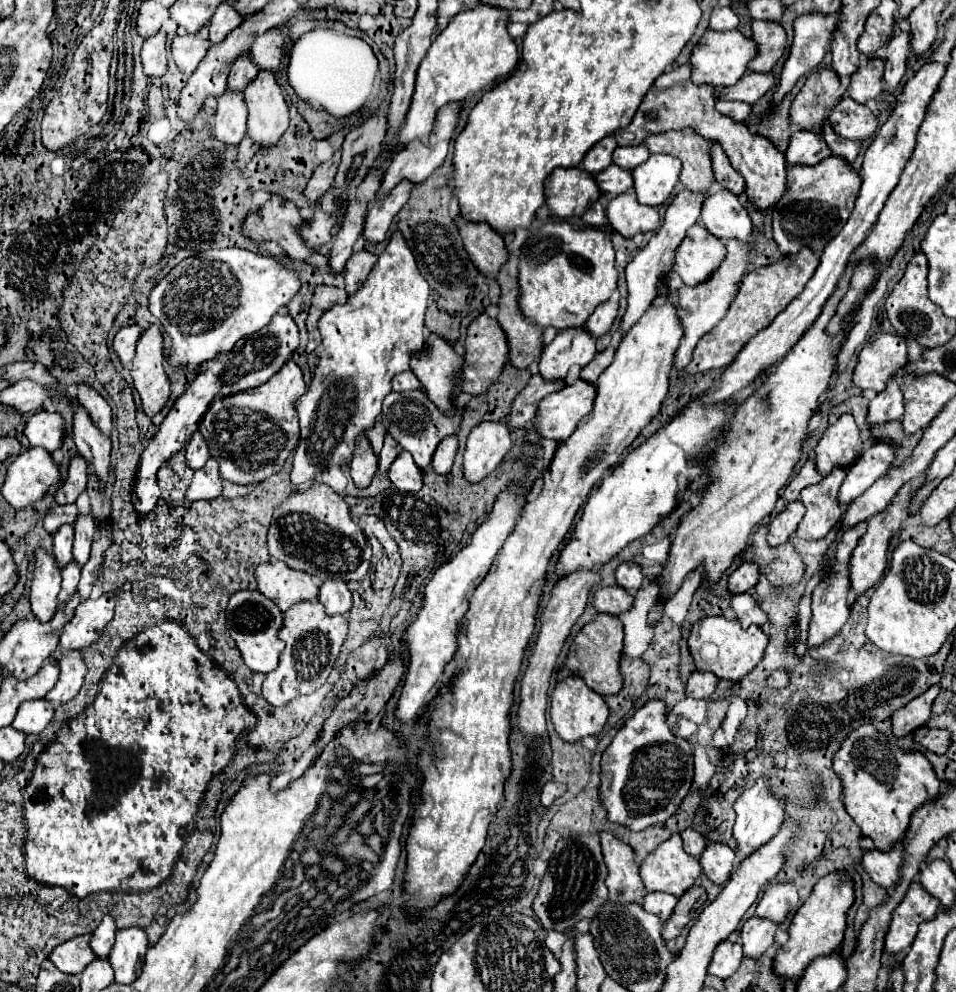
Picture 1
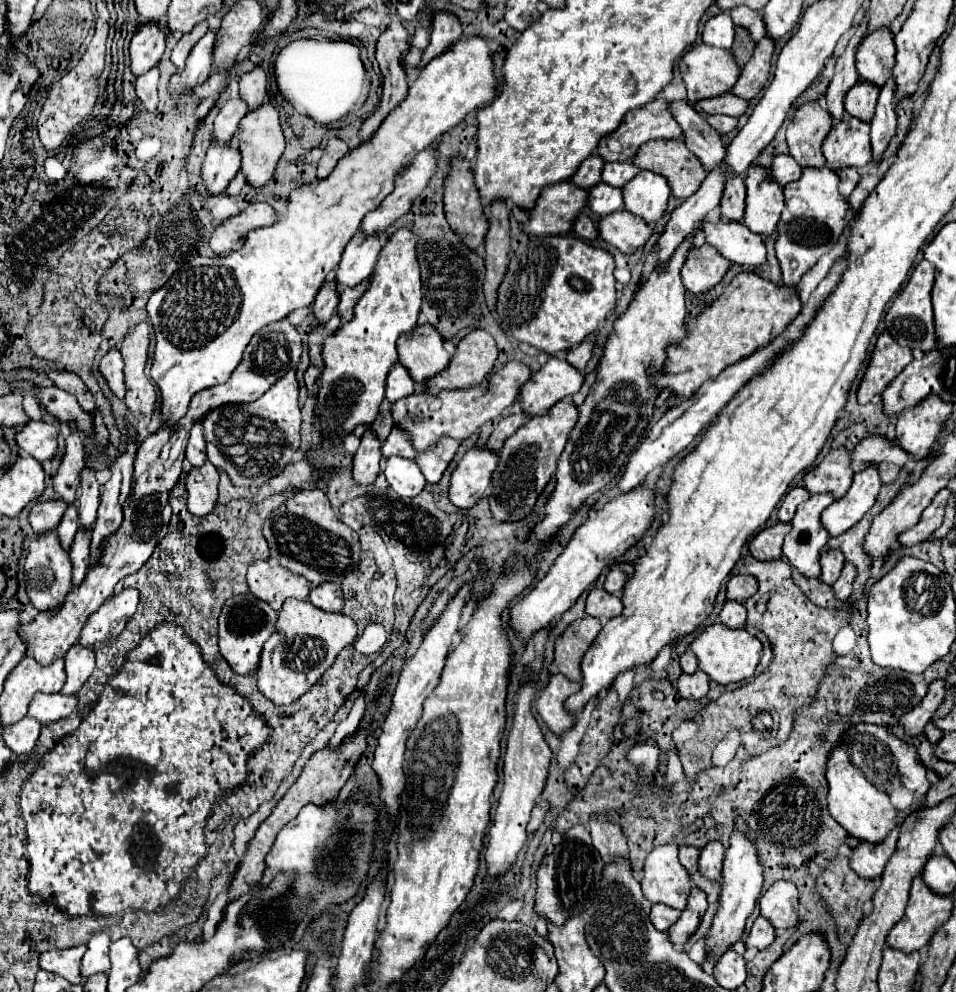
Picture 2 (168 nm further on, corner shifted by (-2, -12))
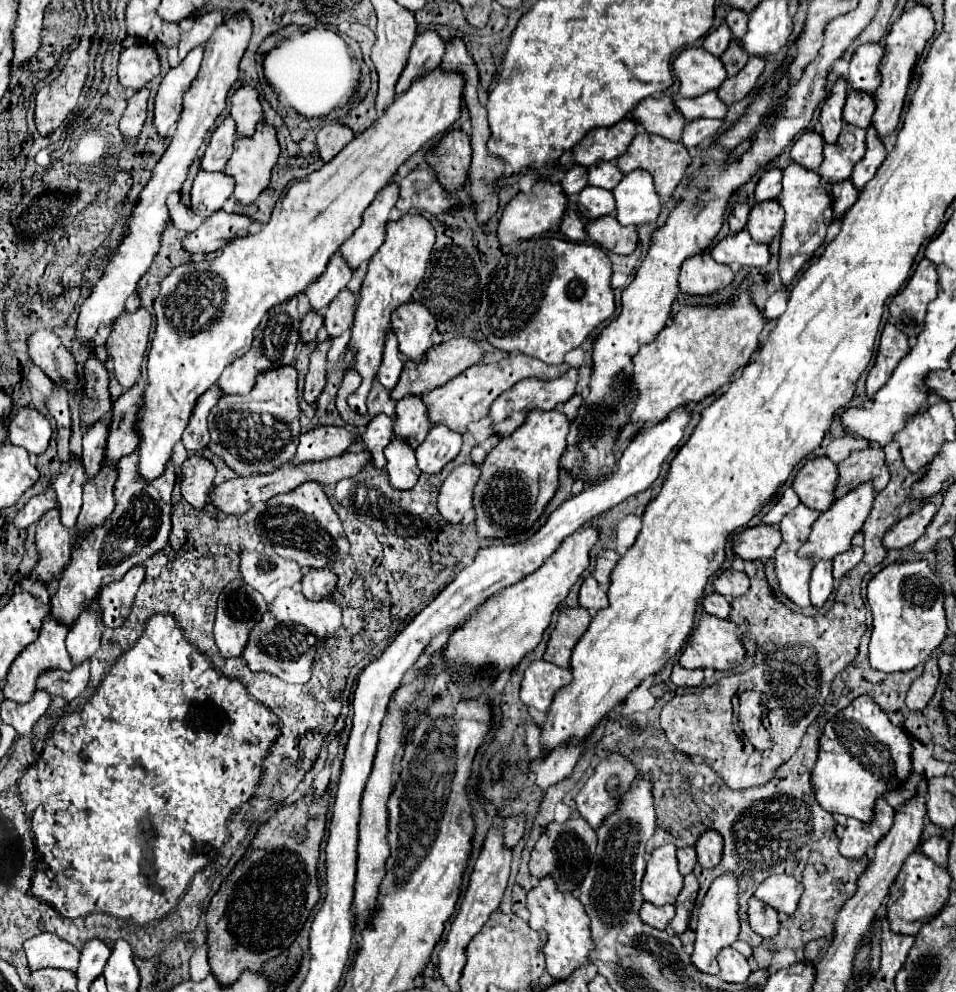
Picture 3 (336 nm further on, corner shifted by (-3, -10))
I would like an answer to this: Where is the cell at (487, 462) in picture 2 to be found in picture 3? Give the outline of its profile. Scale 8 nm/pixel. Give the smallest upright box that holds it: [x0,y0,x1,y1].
[438,462,480,524]

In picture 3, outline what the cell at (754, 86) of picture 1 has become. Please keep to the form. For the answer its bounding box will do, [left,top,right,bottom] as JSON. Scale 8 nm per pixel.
[674,92,728,122]

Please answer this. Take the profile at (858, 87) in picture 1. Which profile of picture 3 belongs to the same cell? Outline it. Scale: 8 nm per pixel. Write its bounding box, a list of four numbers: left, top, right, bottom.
[842,90,876,128]

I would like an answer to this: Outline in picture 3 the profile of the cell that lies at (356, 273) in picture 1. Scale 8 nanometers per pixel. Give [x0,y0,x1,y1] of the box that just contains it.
[324,290,354,340]

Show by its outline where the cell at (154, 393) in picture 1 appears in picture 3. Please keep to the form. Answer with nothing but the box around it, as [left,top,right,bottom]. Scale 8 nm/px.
[104,308,150,400]

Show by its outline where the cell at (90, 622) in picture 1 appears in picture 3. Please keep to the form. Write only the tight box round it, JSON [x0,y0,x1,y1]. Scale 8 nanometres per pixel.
[98,564,146,628]

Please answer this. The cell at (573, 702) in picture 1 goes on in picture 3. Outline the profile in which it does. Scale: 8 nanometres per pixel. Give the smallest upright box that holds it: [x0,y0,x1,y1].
[520,660,570,714]

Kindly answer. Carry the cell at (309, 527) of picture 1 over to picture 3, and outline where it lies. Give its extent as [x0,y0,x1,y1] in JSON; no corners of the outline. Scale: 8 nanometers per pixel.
[256,482,348,568]

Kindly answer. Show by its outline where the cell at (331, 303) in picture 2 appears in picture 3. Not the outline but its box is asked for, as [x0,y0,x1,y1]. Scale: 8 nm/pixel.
[298,312,322,344]

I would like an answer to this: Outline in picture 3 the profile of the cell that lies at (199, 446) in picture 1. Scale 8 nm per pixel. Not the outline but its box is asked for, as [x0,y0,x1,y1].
[182,384,222,452]

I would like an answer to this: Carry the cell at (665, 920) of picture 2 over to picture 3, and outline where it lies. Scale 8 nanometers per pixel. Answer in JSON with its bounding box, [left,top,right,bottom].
[640,902,674,930]

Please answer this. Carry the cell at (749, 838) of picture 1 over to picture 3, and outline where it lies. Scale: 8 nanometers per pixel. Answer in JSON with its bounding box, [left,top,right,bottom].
[690,876,740,974]

